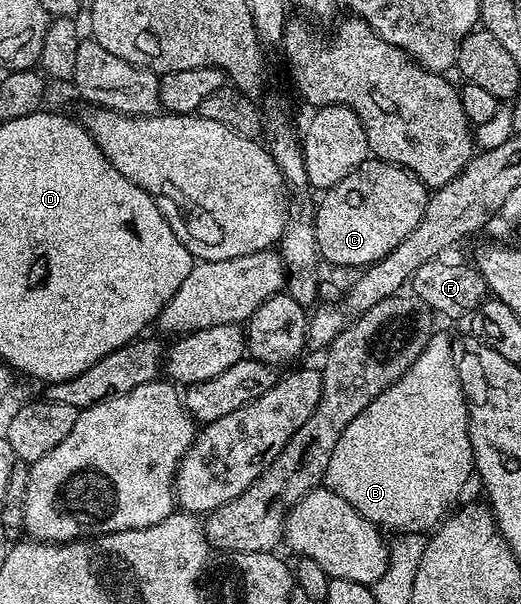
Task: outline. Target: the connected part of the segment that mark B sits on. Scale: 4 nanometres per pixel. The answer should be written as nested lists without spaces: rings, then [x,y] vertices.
[[[435,333],[411,368],[345,425],[345,433],[341,433],[329,457],[325,483],[330,490],[345,497],[361,517],[380,529],[394,533],[431,533],[443,522],[448,514],[447,506],[462,493],[471,475],[473,479],[474,465],[467,401],[459,384],[457,351],[451,348],[449,336]]]

